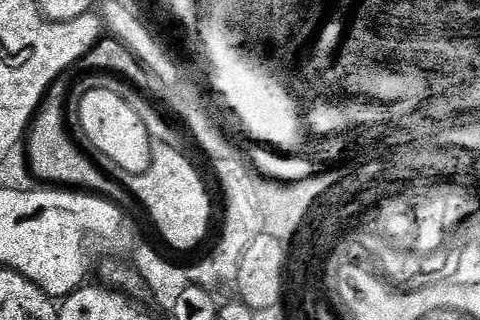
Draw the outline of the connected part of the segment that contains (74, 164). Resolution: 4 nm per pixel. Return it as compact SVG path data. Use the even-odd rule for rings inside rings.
M63 81L53 82L52 87L44 95L44 101L40 103L36 117L33 118L31 126L26 135L26 155L28 169L34 179L44 184L51 184L56 188L72 187L80 192L87 192L97 196L106 195L109 202L124 204L129 201L130 194L127 189L120 186L110 185L109 179L104 177L104 171L98 165L95 166L82 151L76 150L72 142L60 142L64 134L64 101L68 98L68 90L63 86ZM60 166L68 169L68 178L64 174L56 174ZM108 186L112 186L108 190ZM108 190L108 191L107 191Z

